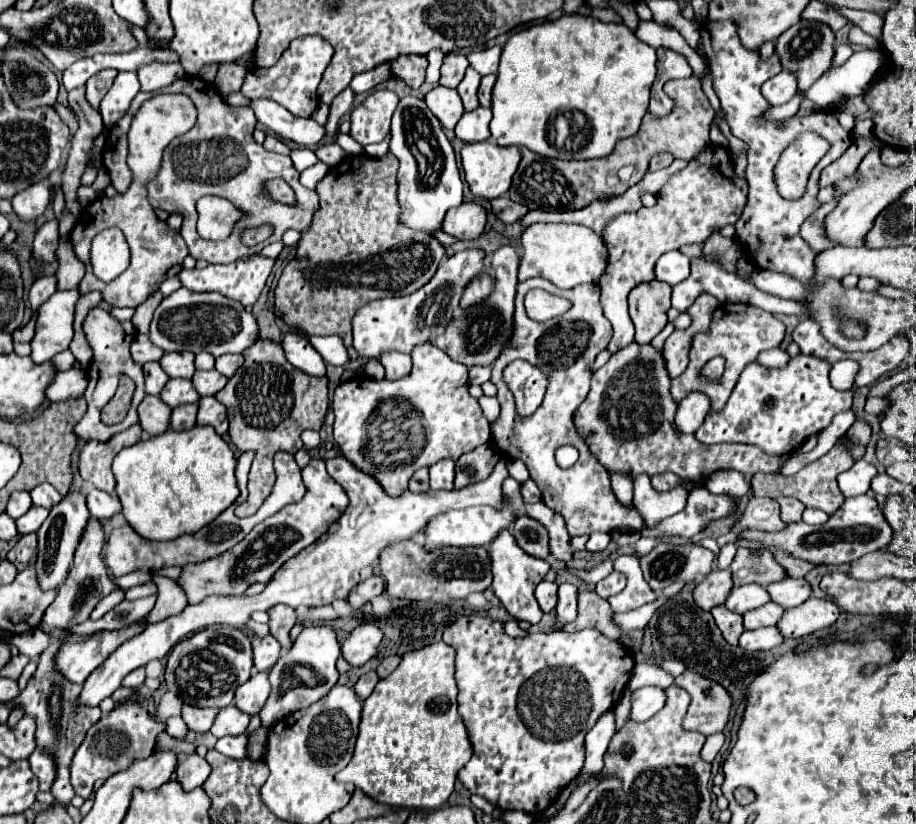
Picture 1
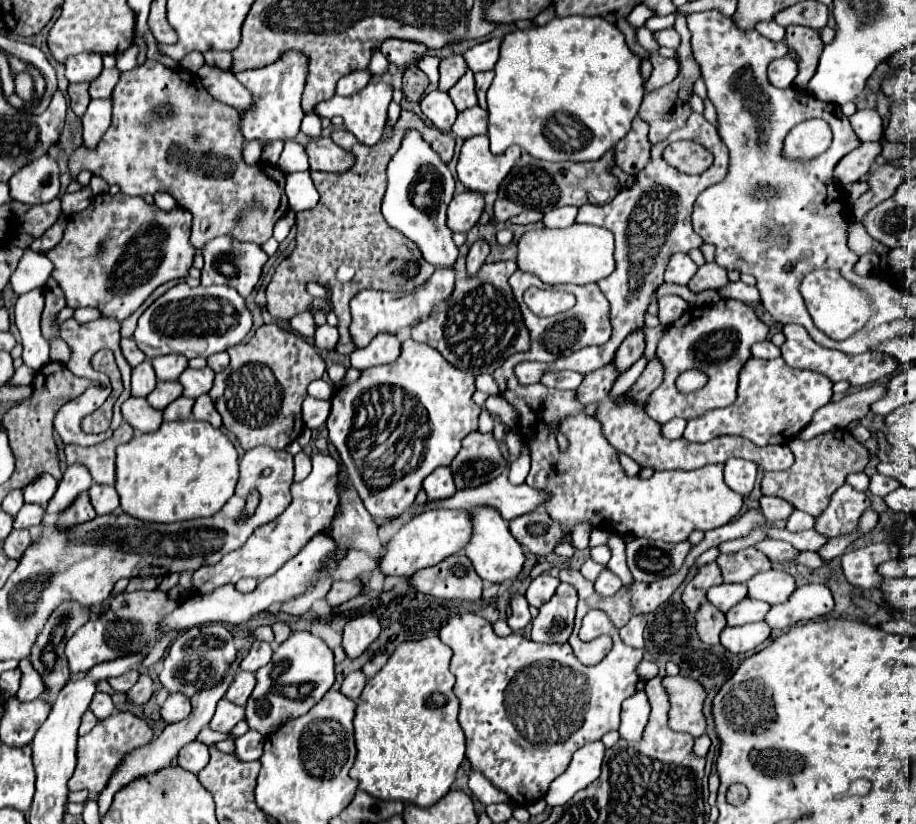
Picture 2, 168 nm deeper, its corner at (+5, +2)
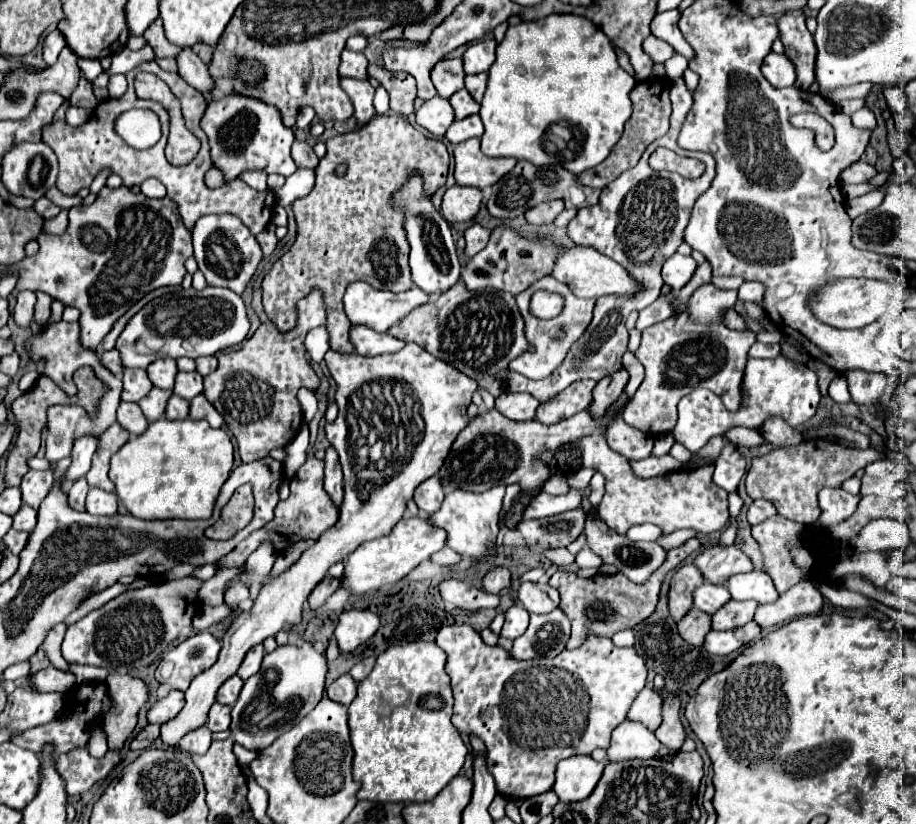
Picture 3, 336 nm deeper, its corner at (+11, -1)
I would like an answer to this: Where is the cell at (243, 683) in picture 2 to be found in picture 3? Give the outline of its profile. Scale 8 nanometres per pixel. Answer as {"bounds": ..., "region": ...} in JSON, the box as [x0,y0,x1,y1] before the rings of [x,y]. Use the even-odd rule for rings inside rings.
{"bounds":[217,675,243,707],"region":[[[239,675],[229,677],[229,679],[221,685],[221,689],[217,691],[217,703],[233,707],[233,703],[235,703],[235,701],[237,701],[237,697],[239,697],[241,687],[243,687],[243,679],[241,679]]]}

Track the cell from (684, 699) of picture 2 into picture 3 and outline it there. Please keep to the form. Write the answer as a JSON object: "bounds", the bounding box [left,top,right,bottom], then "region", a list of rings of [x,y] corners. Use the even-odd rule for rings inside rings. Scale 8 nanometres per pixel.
{"bounds":[655,689,685,751],"region":[[[667,689],[661,691],[663,697],[663,723],[655,731],[655,737],[669,749],[679,751],[679,747],[685,741],[685,731],[679,719],[679,699],[671,697]]]}

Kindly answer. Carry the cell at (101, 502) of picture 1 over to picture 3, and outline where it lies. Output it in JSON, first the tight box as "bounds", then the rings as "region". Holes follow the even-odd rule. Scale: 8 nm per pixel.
{"bounds":[87,489,117,517],"region":[[[91,489],[89,495],[87,495],[87,511],[93,513],[93,515],[105,515],[105,517],[111,517],[111,515],[117,515],[117,497],[113,493],[107,493],[103,489]]]}

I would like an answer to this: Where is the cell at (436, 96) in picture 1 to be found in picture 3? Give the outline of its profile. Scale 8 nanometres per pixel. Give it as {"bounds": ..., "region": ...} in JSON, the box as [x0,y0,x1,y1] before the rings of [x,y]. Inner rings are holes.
{"bounds":[415,97,455,137],"region":[[[433,97],[433,99],[425,101],[419,107],[419,111],[415,113],[415,117],[417,117],[417,125],[427,129],[435,137],[443,137],[445,131],[449,129],[449,125],[455,121],[453,107],[443,97]]]}

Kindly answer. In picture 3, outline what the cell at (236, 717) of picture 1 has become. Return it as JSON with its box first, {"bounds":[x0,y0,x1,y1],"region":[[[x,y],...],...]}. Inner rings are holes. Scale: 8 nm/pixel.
{"bounds":[207,703,231,731],"region":[[[215,703],[209,711],[207,727],[211,731],[225,731],[225,729],[229,729],[229,723],[231,723],[231,707]]]}

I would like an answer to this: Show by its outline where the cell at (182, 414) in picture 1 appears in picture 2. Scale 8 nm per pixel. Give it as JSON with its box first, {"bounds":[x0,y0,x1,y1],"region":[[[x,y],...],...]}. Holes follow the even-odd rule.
{"bounds":[163,396,193,422],"region":[[[181,396],[179,400],[175,400],[171,406],[167,406],[163,410],[163,420],[165,422],[175,422],[175,420],[189,420],[191,418],[191,408],[193,408],[193,398]]]}

